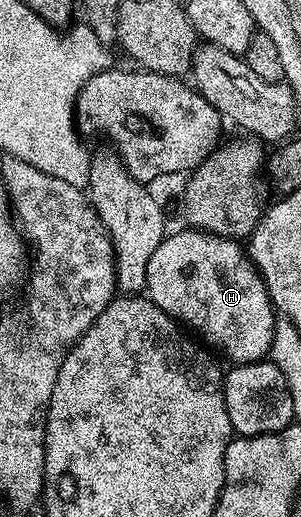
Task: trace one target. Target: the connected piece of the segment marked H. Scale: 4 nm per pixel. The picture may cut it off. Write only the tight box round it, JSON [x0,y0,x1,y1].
[146,230,277,364]

